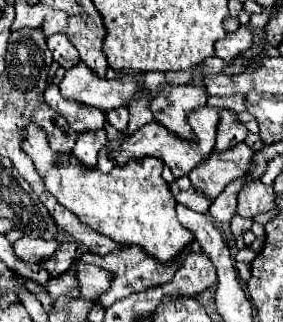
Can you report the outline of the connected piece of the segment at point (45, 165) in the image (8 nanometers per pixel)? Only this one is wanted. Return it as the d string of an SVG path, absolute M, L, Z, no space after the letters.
M28 124L22 136L22 148L34 160L48 192L102 236L124 246L138 244L160 262L174 260L174 256L192 242L192 232L182 228L176 218L176 200L168 182L162 178L162 160L154 156L132 158L124 166L114 166L110 174L102 174L98 168L84 166L72 152L56 154L48 144L46 132L36 124Z

